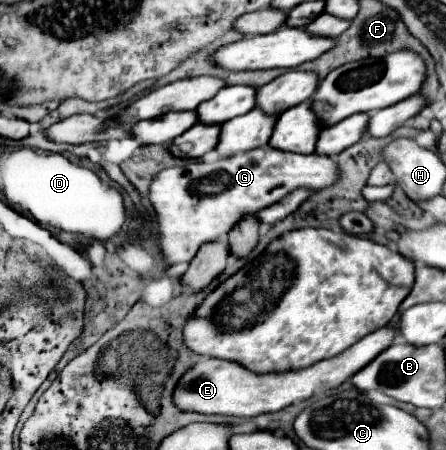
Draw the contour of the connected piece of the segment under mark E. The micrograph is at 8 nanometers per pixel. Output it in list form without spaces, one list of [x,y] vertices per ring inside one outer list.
[[[384,326],[368,336],[364,336],[360,342],[350,346],[346,352],[320,360],[312,366],[300,368],[300,370],[286,370],[286,372],[266,372],[256,374],[248,370],[246,366],[232,362],[232,360],[220,360],[220,358],[202,358],[196,368],[190,368],[176,386],[174,400],[178,408],[186,408],[190,412],[200,414],[226,414],[226,416],[258,416],[264,412],[278,412],[294,402],[308,400],[314,396],[320,388],[338,388],[342,382],[352,378],[356,372],[360,372],[364,366],[368,366],[378,354],[382,354],[386,348],[394,344],[398,336],[396,326]]]

